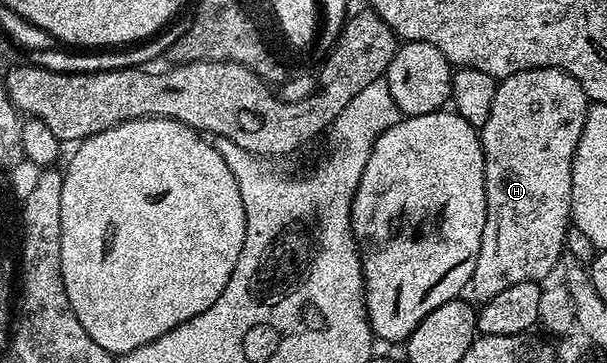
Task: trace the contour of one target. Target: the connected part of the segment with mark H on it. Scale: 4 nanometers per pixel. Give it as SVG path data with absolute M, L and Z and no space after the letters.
M530 68L497 81L490 120L478 130L484 153L486 228L482 228L482 248L478 248L478 264L474 264L470 283L471 297L477 303L489 302L510 284L540 283L552 268L561 265L572 217L572 161L589 105L582 84L558 68Z

